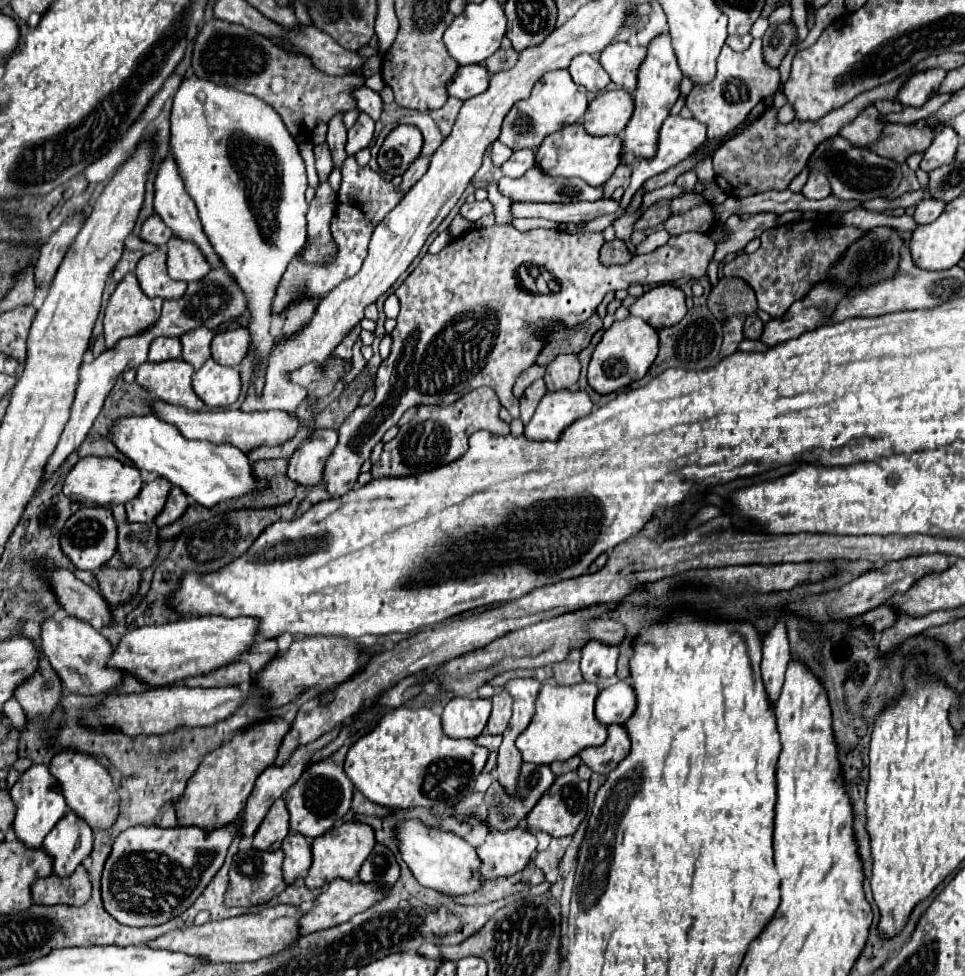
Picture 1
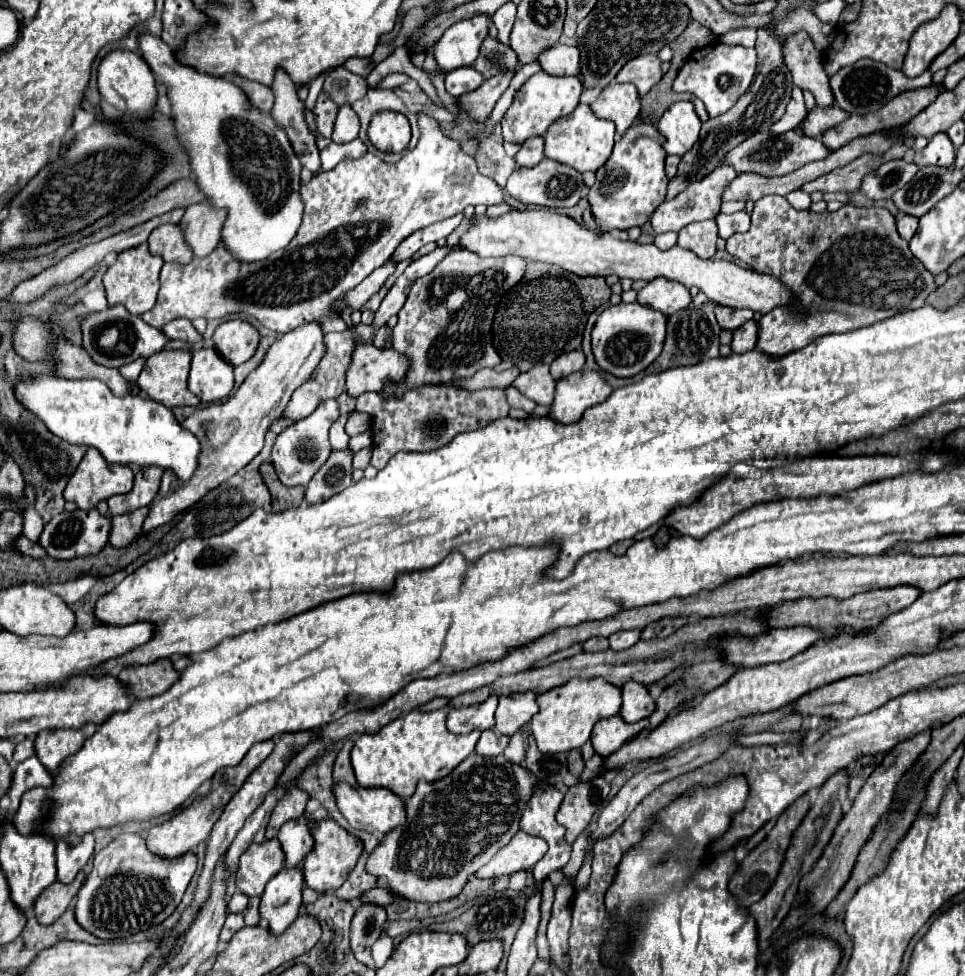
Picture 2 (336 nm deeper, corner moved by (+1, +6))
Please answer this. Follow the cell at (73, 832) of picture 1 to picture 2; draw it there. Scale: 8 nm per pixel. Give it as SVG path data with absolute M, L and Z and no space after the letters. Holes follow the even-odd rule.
M87 833L81 837L77 845L69 845L65 839L57 841L57 879L61 883L69 883L81 871L81 867L93 855L93 835Z

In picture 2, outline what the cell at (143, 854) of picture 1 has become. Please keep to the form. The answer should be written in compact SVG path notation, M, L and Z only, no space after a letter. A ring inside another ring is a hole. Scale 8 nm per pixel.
M121 833L95 855L93 871L77 893L77 921L101 939L131 937L135 931L147 931L163 923L177 909L195 869L197 855L191 851L177 859L167 859L151 853L141 835Z

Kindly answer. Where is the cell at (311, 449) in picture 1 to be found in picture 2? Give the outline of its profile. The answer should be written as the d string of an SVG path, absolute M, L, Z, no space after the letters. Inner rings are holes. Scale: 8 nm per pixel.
M329 399L325 403L321 403L309 417L299 419L297 423L293 423L291 427L287 427L281 435L277 435L277 441L273 445L273 453L271 453L271 461L275 465L275 471L279 475L279 479L283 481L283 485L307 485L313 477L313 473L317 473L317 469L327 461L329 453L331 453L331 445L329 445L329 427L331 423L339 417L339 407L335 399Z

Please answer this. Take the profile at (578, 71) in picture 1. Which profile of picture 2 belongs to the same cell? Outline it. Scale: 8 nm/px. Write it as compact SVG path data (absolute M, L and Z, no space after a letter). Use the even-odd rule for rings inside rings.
M555 45L539 55L539 63L543 71L549 75L575 75L579 77L579 49L569 45Z

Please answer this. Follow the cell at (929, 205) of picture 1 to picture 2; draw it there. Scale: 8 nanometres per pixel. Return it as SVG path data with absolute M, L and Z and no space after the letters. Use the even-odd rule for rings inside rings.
M899 215L897 217L897 231L903 239L911 239L913 233L917 231L917 223L919 223L919 217L913 217L913 215Z

